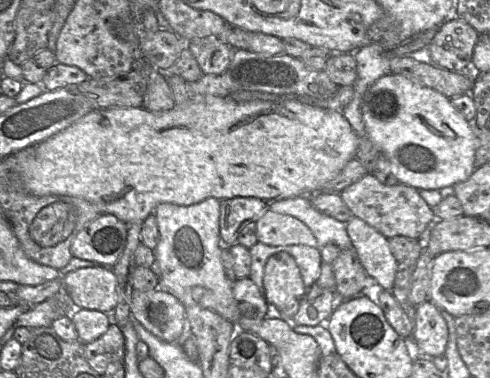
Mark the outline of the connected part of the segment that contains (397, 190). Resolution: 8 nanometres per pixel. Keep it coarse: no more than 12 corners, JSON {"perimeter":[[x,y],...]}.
{"perimeter":[[366,174],[340,192],[386,238],[423,240],[434,219],[419,190]]}

